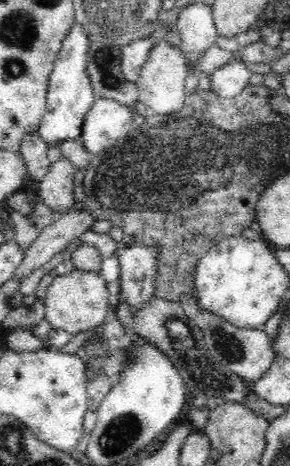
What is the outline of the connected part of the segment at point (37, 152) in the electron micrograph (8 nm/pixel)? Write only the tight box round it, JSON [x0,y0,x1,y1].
[20,134,50,183]

